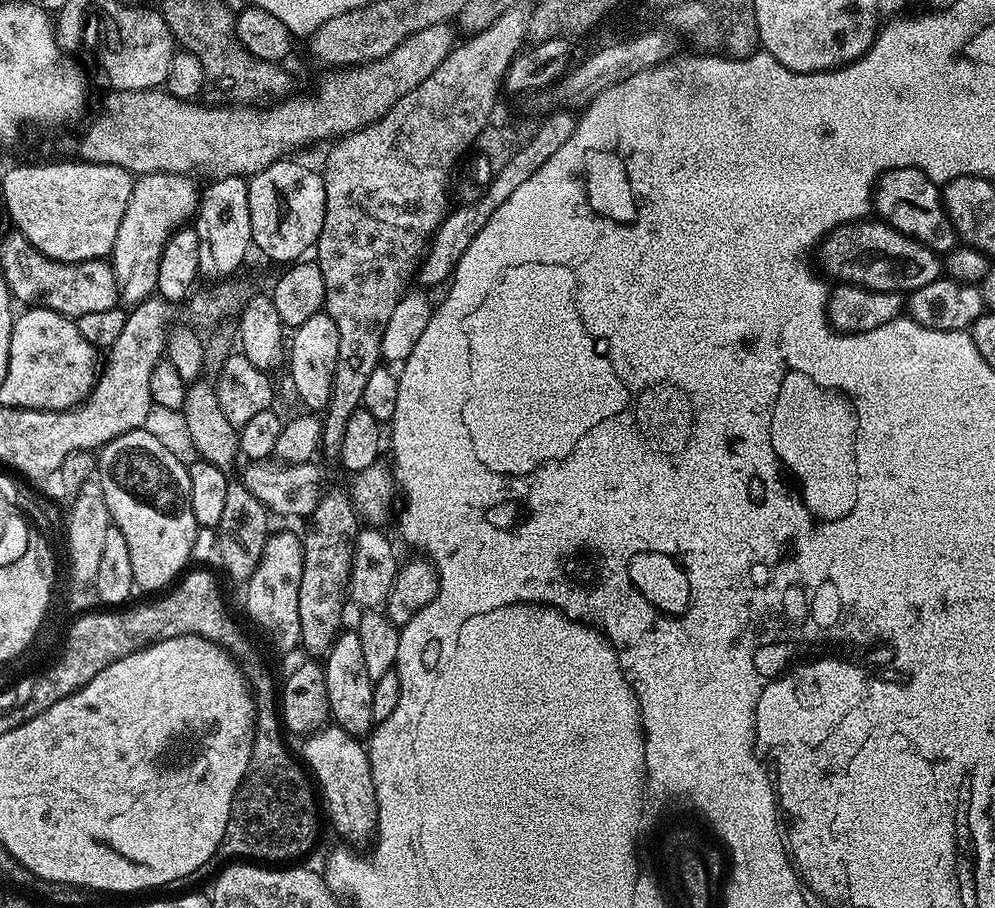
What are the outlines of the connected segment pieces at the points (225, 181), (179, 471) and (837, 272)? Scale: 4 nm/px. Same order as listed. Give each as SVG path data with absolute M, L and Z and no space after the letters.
M243 176L213 179L208 189L203 189L194 213L194 227L198 234L198 266L200 276L232 278L244 264L248 248L253 247L250 226L250 198L248 180Z
M135 428L99 449L98 481L109 506L112 524L122 530L122 538L126 538L126 546L130 549L136 588L152 592L148 594L167 589L189 567L198 529L190 506L187 467L157 438L143 428Z
M857 222L837 229L823 241L824 264L832 276L837 276L837 281L850 284L859 284L862 288L878 290L879 292L903 292L911 294L916 292L926 282L941 279L942 260L935 252L931 252L925 244L919 244L914 238L903 236L898 230L883 222L868 224Z

